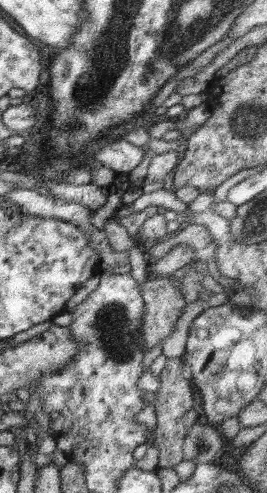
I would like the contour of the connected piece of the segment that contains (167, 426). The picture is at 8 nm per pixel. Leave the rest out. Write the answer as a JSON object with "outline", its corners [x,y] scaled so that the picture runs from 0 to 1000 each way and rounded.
{"outline":[[[629,726],[599,763],[607,785],[581,795],[584,811],[577,822],[588,866],[577,870],[577,905],[592,909],[592,947],[644,949],[667,943],[689,927],[689,884],[697,876],[734,858],[734,834],[727,832],[727,789],[719,779],[697,769],[682,730],[667,726]]]}

